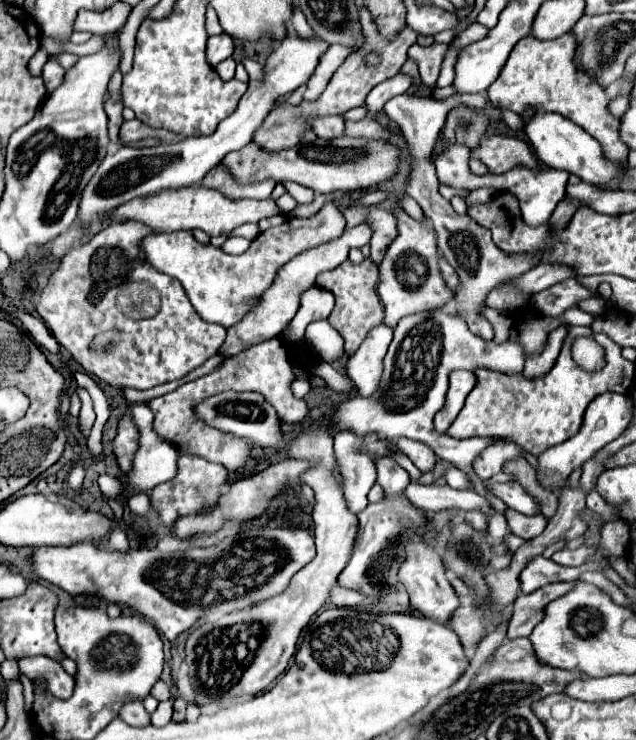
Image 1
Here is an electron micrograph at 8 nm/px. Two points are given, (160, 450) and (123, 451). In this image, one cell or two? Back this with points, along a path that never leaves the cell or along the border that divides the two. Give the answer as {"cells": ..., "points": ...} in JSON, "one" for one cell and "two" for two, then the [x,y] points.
{"cells":"two","points":[[125,473],[132,471],[133,455],[136,455],[138,451],[140,437],[130,408]]}

